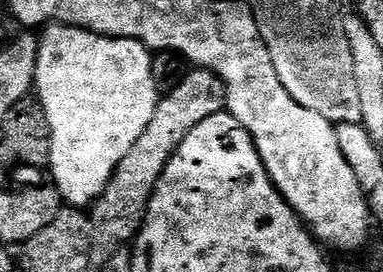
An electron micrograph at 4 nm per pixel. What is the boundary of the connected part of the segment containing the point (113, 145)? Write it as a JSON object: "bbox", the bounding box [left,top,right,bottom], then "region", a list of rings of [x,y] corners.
{"bbox":[34,24,160,208],"region":[[[50,24],[44,33],[38,43],[34,90],[50,129],[48,171],[67,207],[86,208],[102,195],[120,160],[132,152],[132,144],[140,140],[140,132],[148,128],[152,112],[156,112],[160,92],[152,80],[152,54],[143,42],[131,38],[108,38],[81,26]]]}

